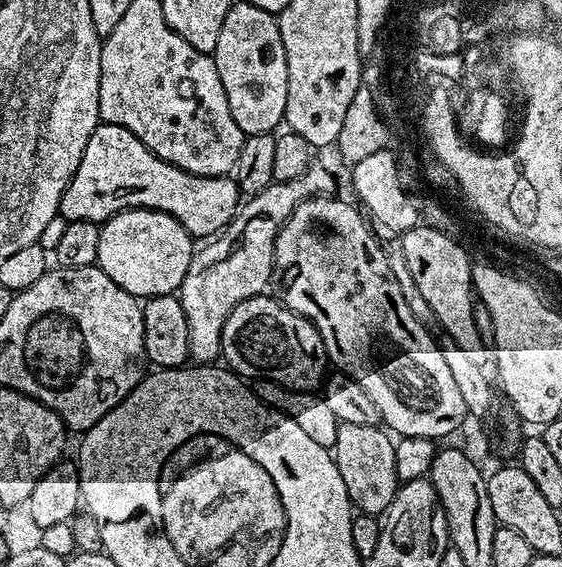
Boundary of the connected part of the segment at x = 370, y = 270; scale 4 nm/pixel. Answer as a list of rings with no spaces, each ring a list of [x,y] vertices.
[[[318,196],[294,208],[273,242],[273,273],[279,301],[295,313],[302,314],[316,328],[326,359],[332,365],[334,362],[337,365],[334,367],[346,378],[358,382],[363,392],[375,400],[382,423],[394,435],[443,440],[462,423],[467,413],[459,384],[455,384],[455,376],[451,376],[451,368],[447,368],[447,360],[443,360],[439,342],[428,334],[427,326],[415,320],[407,308],[399,283],[388,267],[386,247],[377,243],[376,236],[369,231],[370,223],[354,206],[340,202],[337,196]]]

